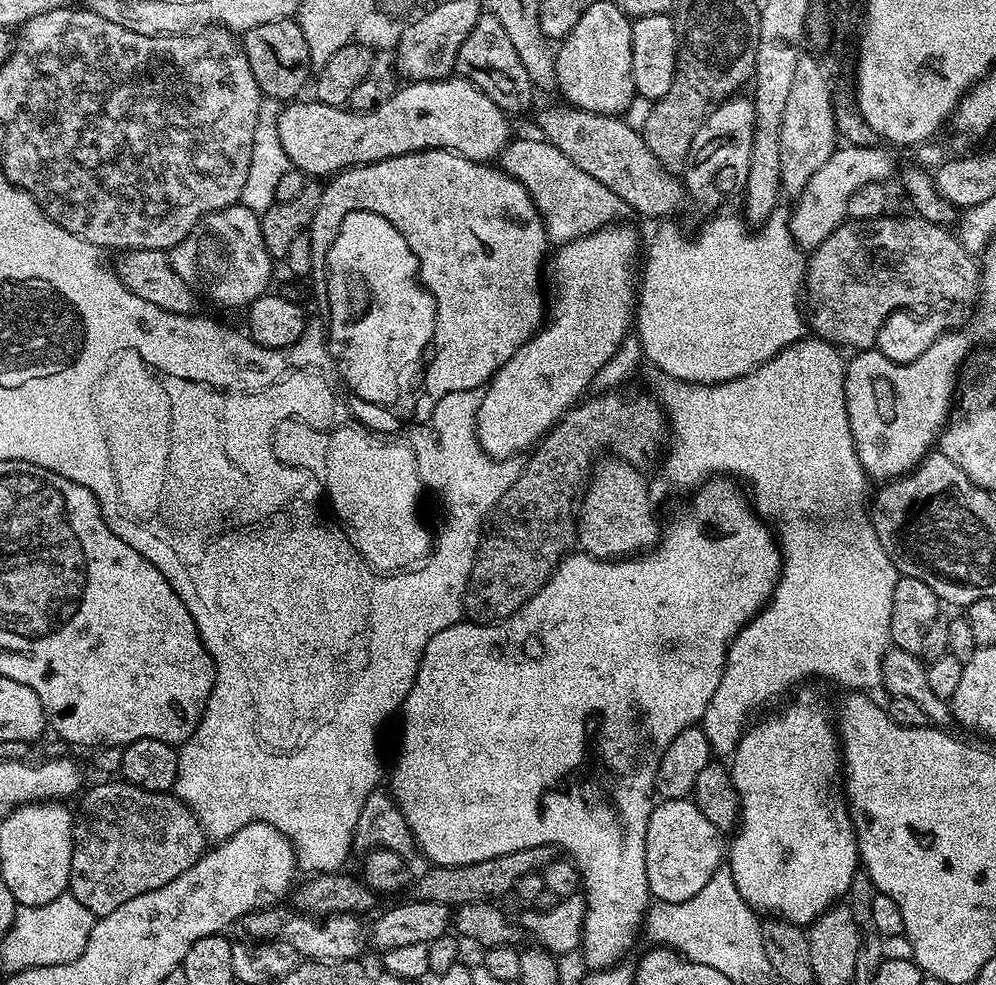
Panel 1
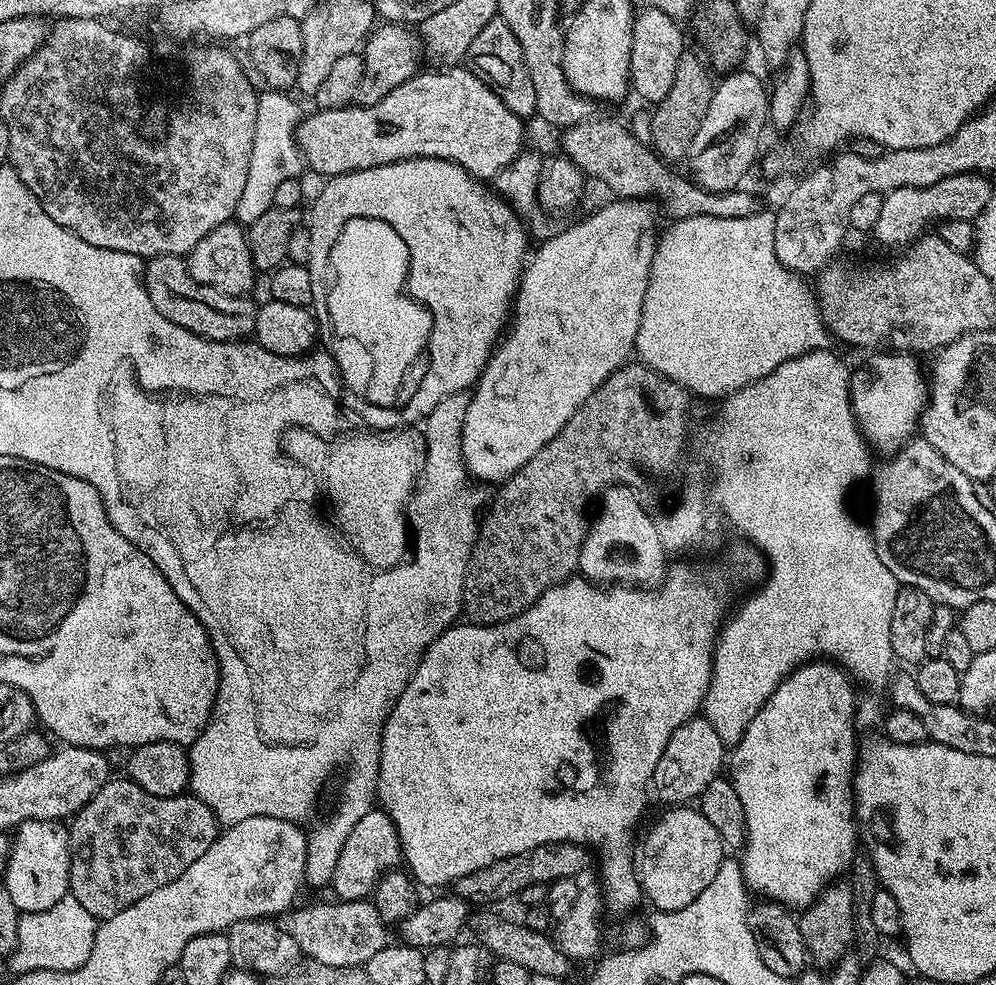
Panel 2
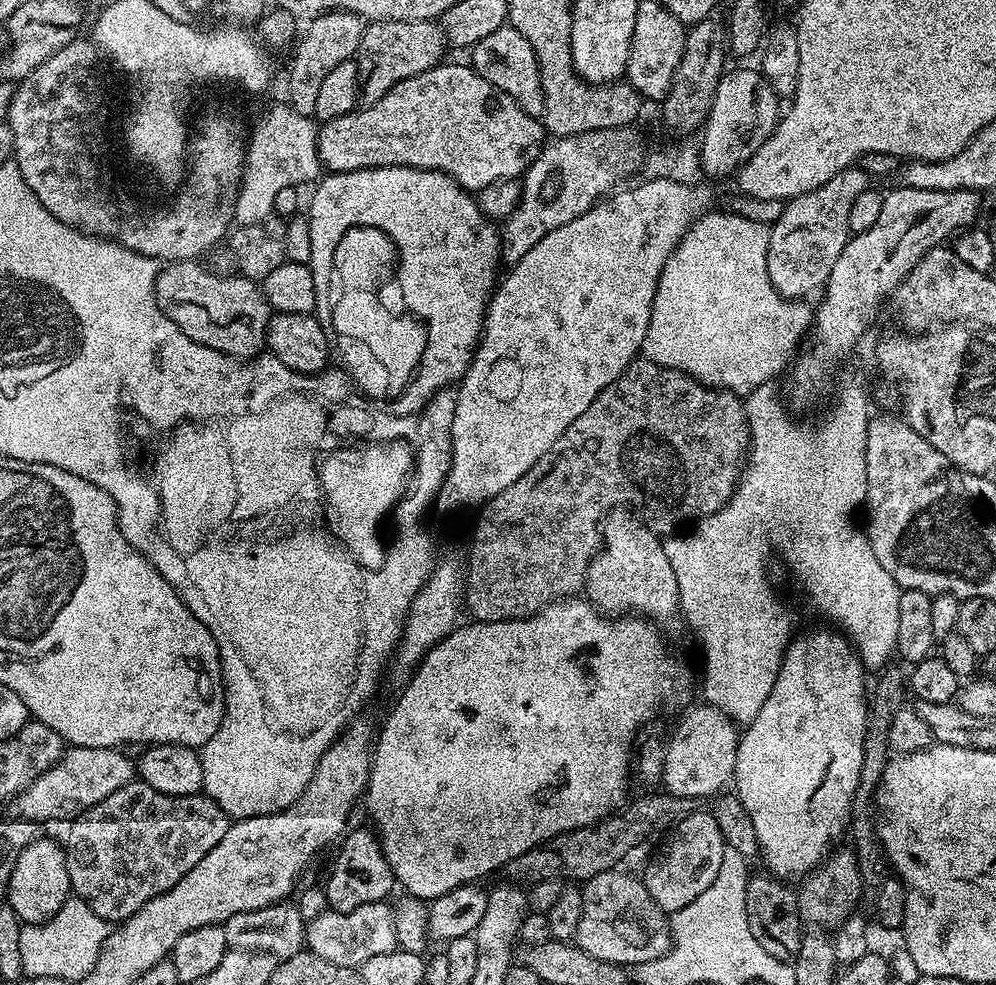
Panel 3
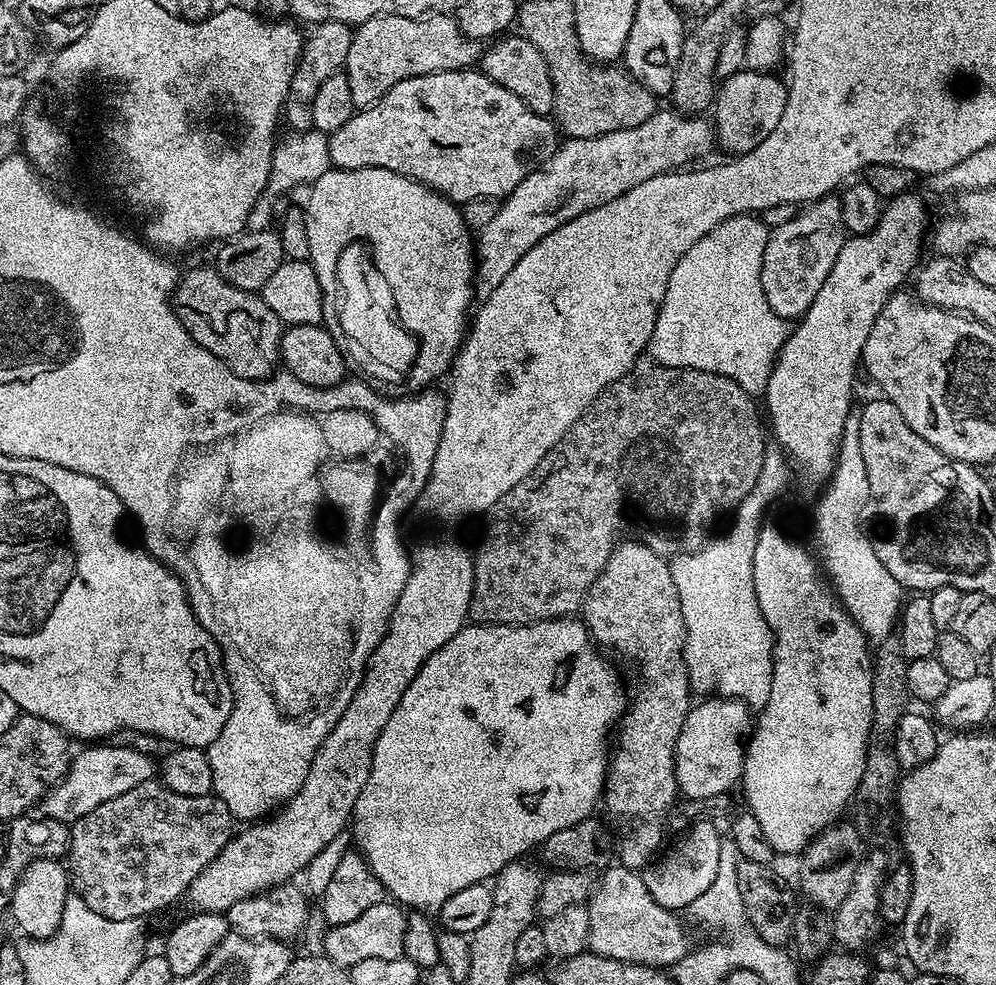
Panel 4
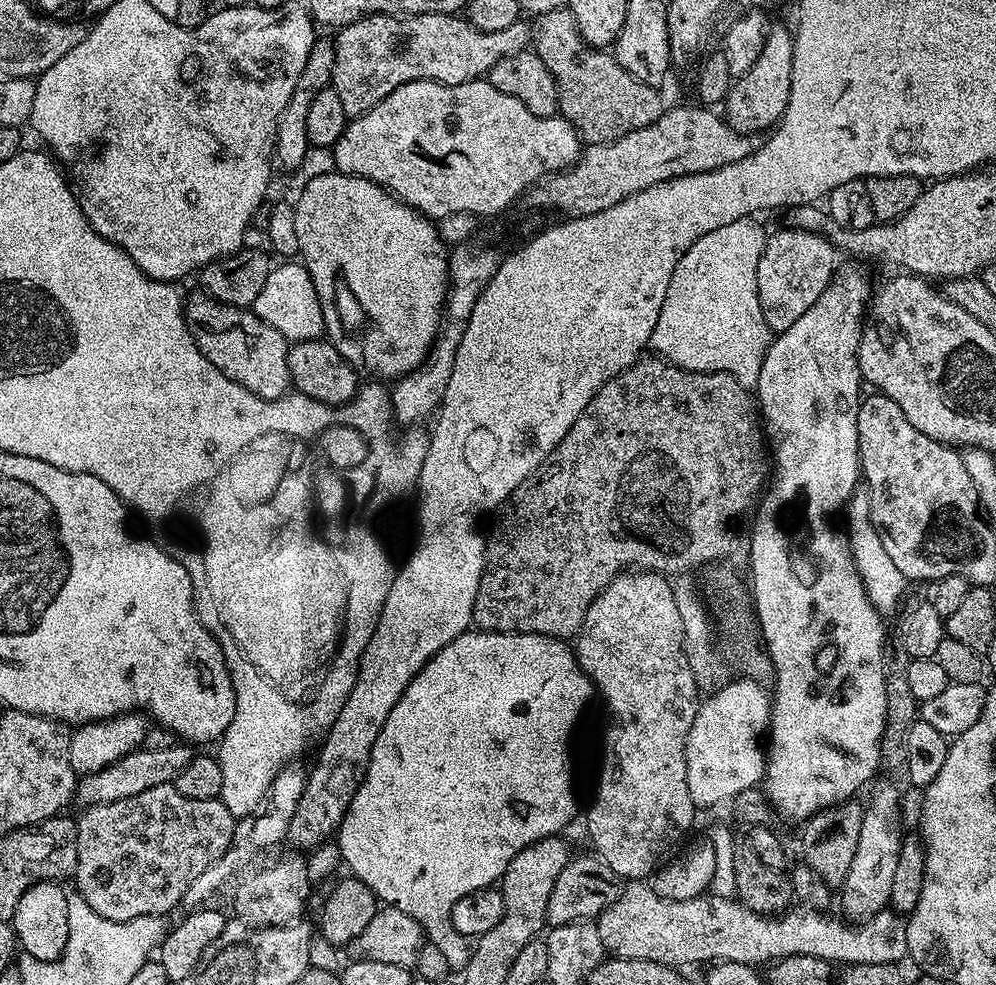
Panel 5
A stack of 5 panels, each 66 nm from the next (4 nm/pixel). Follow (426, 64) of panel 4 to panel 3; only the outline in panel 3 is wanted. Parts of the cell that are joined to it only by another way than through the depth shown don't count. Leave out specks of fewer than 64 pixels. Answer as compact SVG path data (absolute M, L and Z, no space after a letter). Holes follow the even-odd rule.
M378 20L369 23L362 34L355 61L360 75L360 104L378 102L395 84L435 68L445 59L446 37L436 20Z

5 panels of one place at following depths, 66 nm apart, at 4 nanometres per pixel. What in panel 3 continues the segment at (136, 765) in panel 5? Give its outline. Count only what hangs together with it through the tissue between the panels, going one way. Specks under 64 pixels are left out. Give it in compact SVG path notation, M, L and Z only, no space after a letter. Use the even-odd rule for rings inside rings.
M69 747L60 758L60 763L55 764L46 774L34 778L25 792L19 792L16 799L11 801L15 815L22 820L41 822L40 820L64 820L71 822L84 812L89 812L95 804L102 802L102 798L110 798L114 790L126 786L134 778L134 764L123 756L120 748L74 748Z

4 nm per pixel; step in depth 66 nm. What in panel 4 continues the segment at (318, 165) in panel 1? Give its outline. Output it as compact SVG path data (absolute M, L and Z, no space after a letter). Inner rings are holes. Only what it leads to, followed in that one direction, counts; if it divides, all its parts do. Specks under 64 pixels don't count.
M461 70L458 72L435 72L418 78L406 78L402 82L398 82L398 86L394 86L377 104L371 104L369 108L359 109L352 115L350 122L346 122L346 126L342 126L342 130L331 133L328 136L328 149L330 150L332 164L335 167L349 168L350 170L385 168L399 176L408 176L412 180L419 180L421 184L433 188L440 195L445 196L447 200L451 200L453 204L462 206L471 200L496 202L509 196L514 190L514 186L518 186L518 182L522 182L522 178L526 178L526 174L530 174L540 167L556 151L558 147L556 136L558 137L557 125L549 117L534 114L534 110L530 110L524 105L522 98L510 94L510 90L498 86L498 82L494 82L479 70Z

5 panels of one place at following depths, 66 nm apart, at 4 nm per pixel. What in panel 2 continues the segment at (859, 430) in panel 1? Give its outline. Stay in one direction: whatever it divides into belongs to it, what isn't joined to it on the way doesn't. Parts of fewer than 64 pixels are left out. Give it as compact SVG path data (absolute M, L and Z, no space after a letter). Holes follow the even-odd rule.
M876 356L865 368L851 373L850 398L852 399L852 413L856 415L856 423L864 433L864 439L880 454L891 454L904 447L909 440L917 435L920 413L924 411L928 399L928 384L926 376L920 373L916 360L912 356Z

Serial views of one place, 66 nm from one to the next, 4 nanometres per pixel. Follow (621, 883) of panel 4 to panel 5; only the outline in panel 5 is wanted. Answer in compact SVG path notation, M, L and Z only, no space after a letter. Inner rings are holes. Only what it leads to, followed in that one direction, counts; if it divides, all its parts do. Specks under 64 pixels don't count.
M632 882L621 891L620 897L617 898L613 904L601 912L598 919L595 921L599 934L601 934L602 942L605 949L609 953L615 954L622 960L649 960L650 962L658 962L659 964L670 964L673 966L684 966L680 964L704 964L709 962L719 962L722 960L729 960L730 962L742 962L743 964L750 964L753 966L767 965L769 962L775 962L782 959L784 956L813 956L814 958L822 958L829 962L837 962L841 960L841 965L851 966L854 964L894 964L899 965L900 959L905 959L908 956L908 943L906 942L906 930L908 925L903 915L897 914L891 910L885 910L878 913L874 919L865 923L855 925L851 922L845 922L843 919L835 920L832 916L827 916L827 911L817 910L815 907L796 906L791 910L785 911L783 914L774 916L763 916L761 912L750 910L744 904L740 903L736 898L713 897L708 901L708 898L699 896L693 900L667 900L662 898L658 893L652 889L647 883Z

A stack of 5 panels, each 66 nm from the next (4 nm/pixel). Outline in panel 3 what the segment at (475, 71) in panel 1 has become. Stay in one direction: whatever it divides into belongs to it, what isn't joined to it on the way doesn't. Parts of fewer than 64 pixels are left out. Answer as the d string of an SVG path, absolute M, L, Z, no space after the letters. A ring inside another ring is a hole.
M505 22L501 28L494 30L494 34L486 34L470 49L470 66L479 76L486 78L488 84L502 90L510 98L514 98L516 105L526 114L540 118L544 114L544 95L540 89L540 71L534 50L522 34L511 24Z

